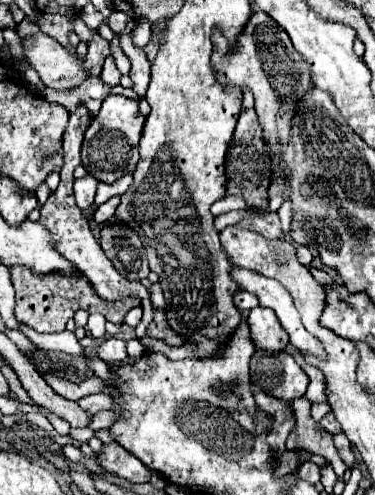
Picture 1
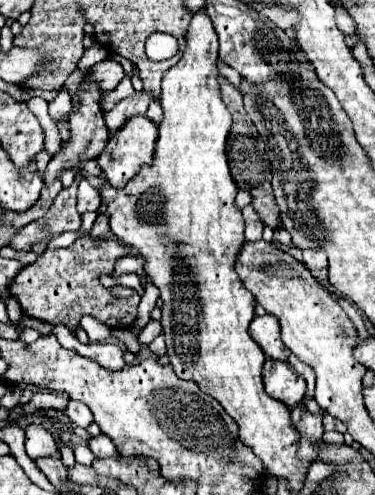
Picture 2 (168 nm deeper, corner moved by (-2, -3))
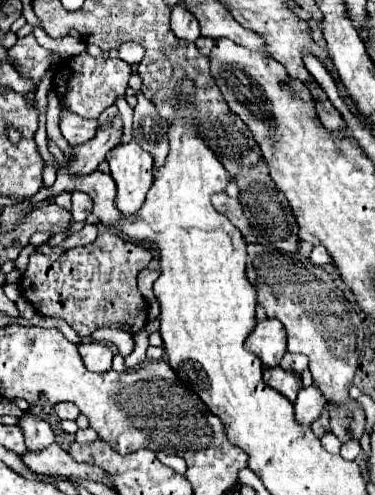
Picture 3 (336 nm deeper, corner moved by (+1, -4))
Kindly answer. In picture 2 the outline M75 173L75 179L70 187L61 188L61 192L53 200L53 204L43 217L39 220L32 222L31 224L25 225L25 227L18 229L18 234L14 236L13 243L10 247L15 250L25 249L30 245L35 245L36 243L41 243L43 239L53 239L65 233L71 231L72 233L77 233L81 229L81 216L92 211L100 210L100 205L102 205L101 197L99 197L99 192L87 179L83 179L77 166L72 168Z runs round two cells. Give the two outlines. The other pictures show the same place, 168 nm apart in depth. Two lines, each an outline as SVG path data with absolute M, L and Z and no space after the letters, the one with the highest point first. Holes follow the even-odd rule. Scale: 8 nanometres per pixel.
M77 166L72 168L75 179L70 187L61 188L61 192L53 200L53 204L39 220L18 229L10 247L15 250L25 249L30 245L41 243L43 239L53 239L71 231L77 233L81 229L82 213L77 211L76 195L82 176Z
M81 179L78 186L78 191L76 195L77 211L79 213L85 214L92 211L100 210L100 205L102 205L101 197L99 197L99 192L87 179Z

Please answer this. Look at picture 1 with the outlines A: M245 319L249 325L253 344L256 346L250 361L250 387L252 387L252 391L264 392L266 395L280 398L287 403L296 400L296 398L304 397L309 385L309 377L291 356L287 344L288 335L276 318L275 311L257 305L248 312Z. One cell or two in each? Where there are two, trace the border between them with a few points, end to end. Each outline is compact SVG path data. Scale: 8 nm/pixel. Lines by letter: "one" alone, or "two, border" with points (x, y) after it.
A: two, border (256, 349), (267, 349), (269, 351), (287, 350)

